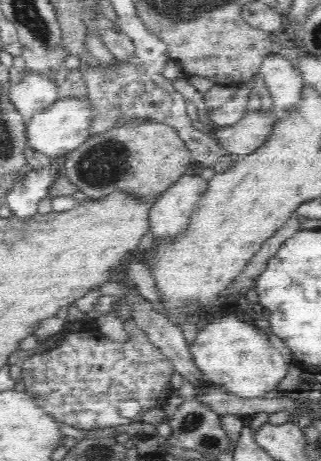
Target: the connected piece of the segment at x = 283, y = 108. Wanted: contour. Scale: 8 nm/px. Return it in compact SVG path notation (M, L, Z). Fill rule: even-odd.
M272 53L263 58L259 75L264 78L266 88L272 95L274 116L286 117L286 113L292 111L302 99L305 82L301 73L286 57Z

